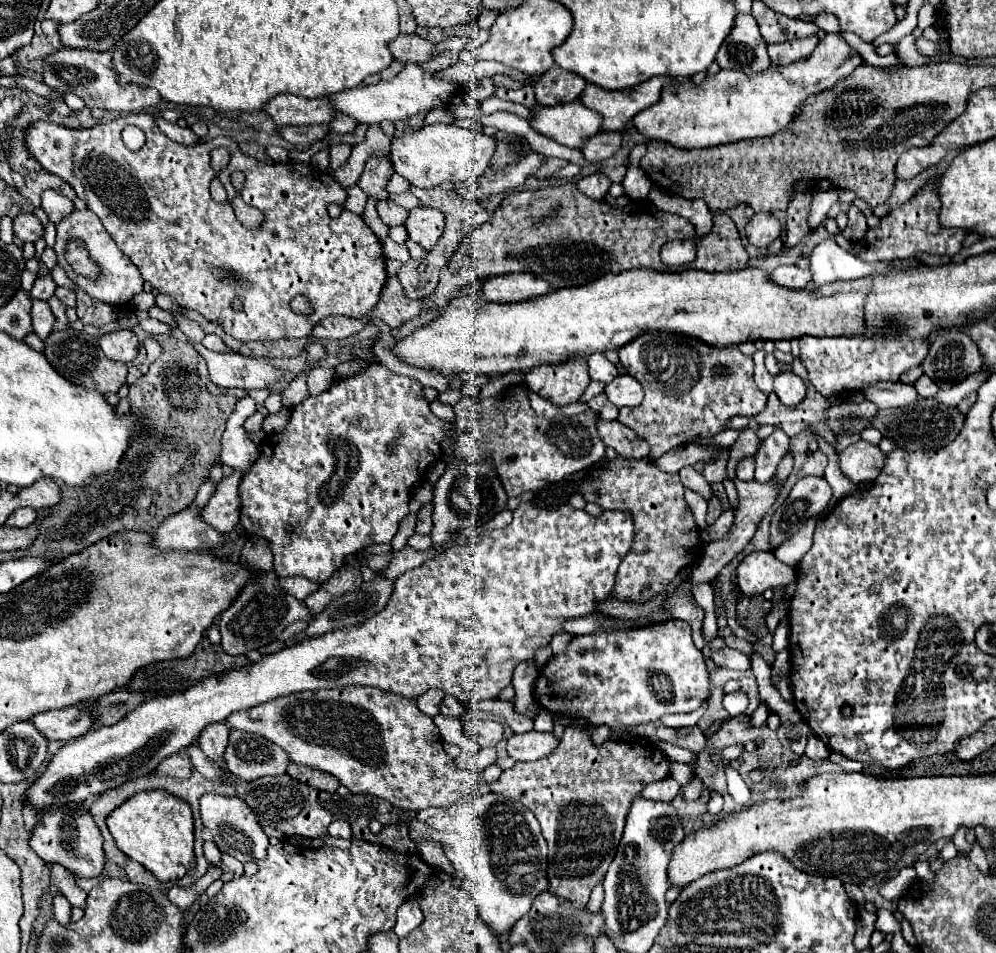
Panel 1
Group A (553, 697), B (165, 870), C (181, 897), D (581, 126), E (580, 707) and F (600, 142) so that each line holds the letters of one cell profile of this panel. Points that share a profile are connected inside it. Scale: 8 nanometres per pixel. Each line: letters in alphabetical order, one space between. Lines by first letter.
A E
B
C
D
F

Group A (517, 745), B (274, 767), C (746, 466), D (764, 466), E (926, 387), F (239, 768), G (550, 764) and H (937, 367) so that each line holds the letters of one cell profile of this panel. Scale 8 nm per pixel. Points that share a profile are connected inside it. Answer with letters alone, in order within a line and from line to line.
A
B F
C
D
E
G
H

